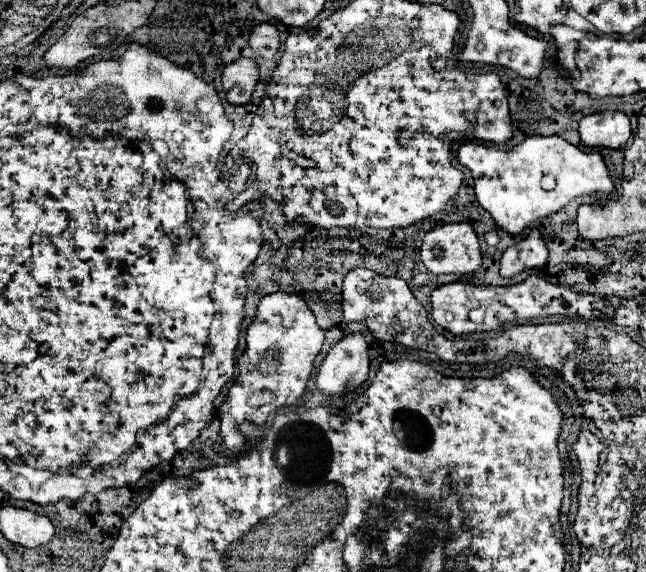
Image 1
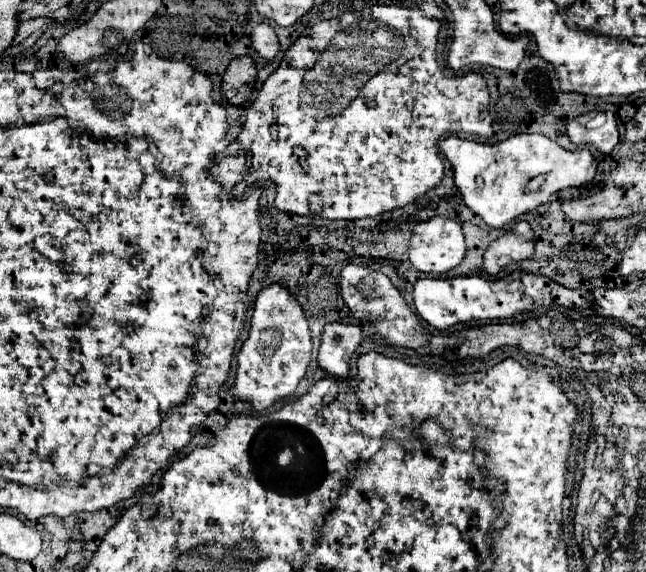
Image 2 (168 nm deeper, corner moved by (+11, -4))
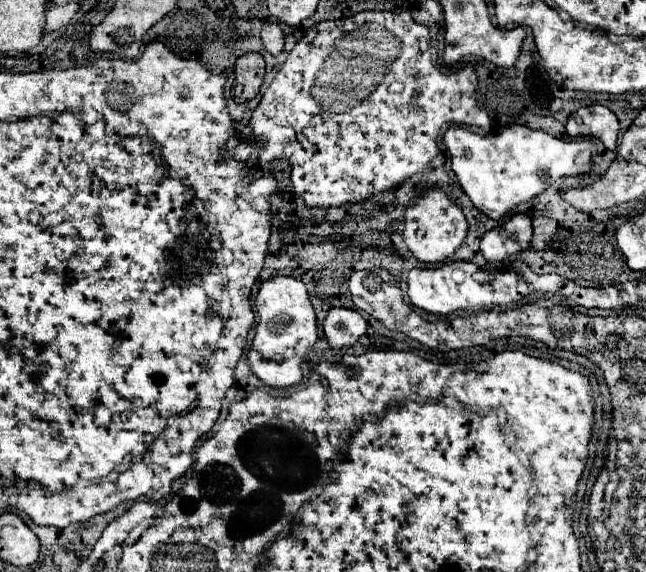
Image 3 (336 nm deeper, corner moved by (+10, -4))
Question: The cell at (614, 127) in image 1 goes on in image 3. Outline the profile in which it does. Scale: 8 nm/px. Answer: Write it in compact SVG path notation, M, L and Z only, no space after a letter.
M589 106L573 112L565 124L571 138L599 138L607 150L615 150L619 136L617 116L605 106Z

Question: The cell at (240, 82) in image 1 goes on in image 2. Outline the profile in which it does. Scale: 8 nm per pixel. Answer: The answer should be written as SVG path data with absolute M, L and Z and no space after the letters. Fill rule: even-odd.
M242 56L232 60L232 64L228 66L226 74L224 74L224 86L222 86L222 94L226 96L226 100L230 104L244 104L250 98L250 92L254 88L254 82L258 78L254 60L250 56ZM248 84L248 90L246 90Z

